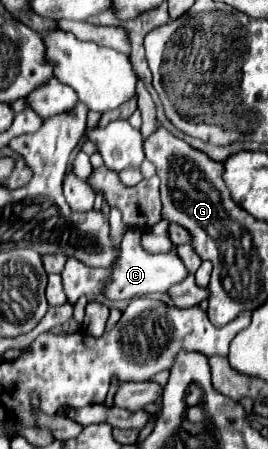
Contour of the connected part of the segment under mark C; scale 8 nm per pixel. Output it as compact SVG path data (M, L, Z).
M127 228L123 242L121 242L121 258L111 268L111 280L105 286L103 294L109 300L133 300L133 298L139 298L139 296L165 292L173 284L181 282L187 274L189 274L187 268L181 264L181 260L179 260L179 256L175 256L175 252L149 254L141 246L141 234L133 232L133 228Z

